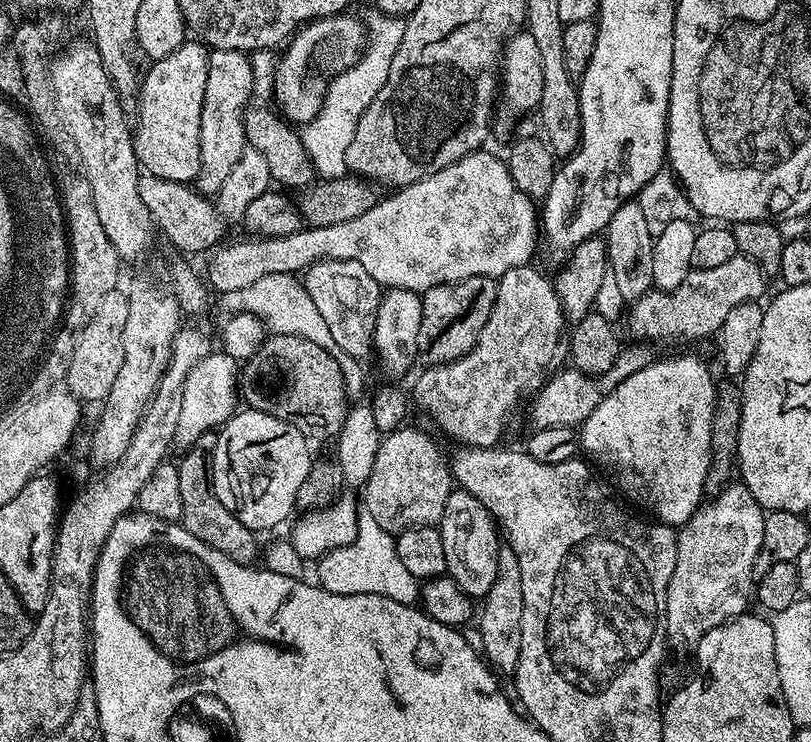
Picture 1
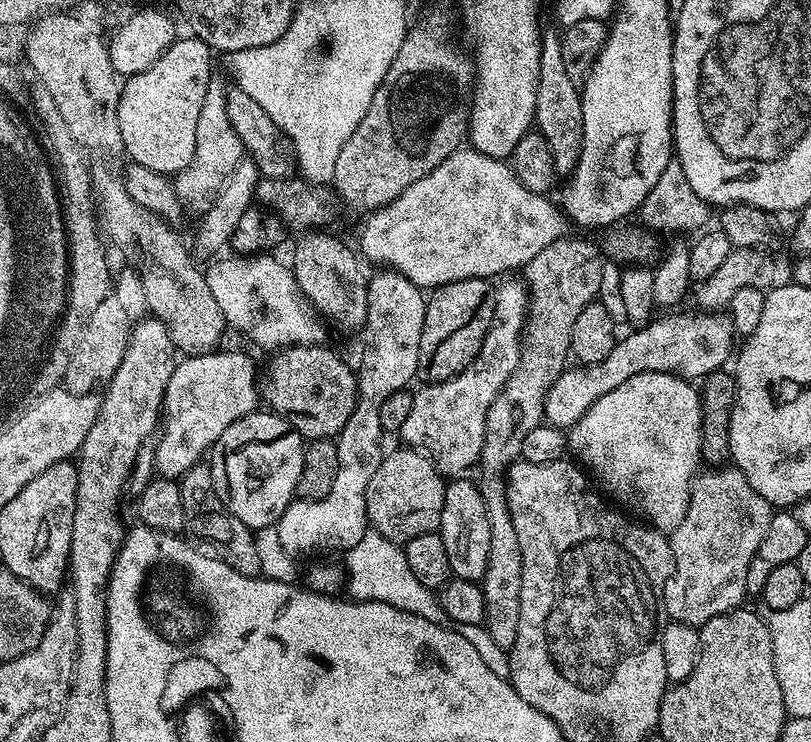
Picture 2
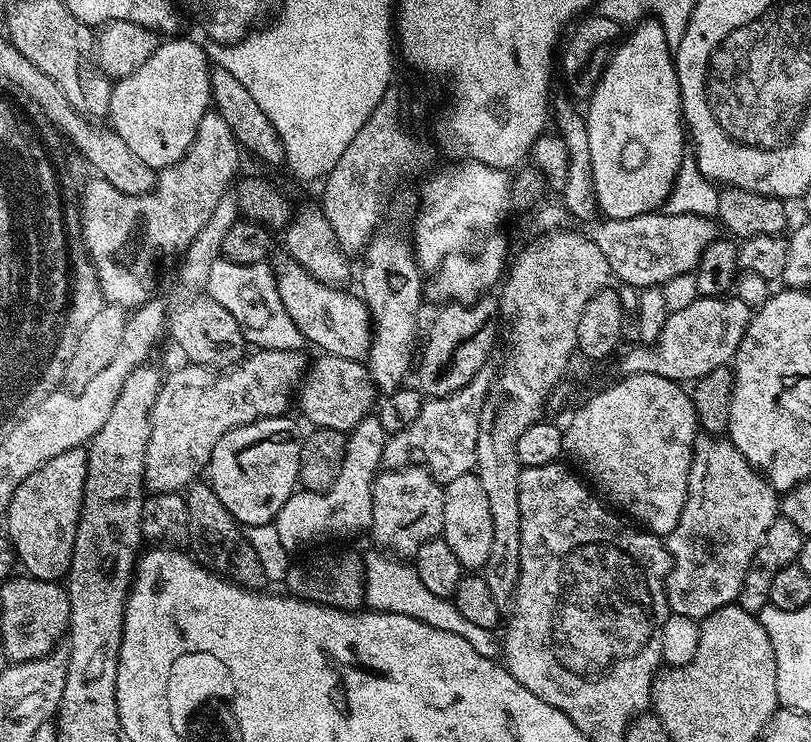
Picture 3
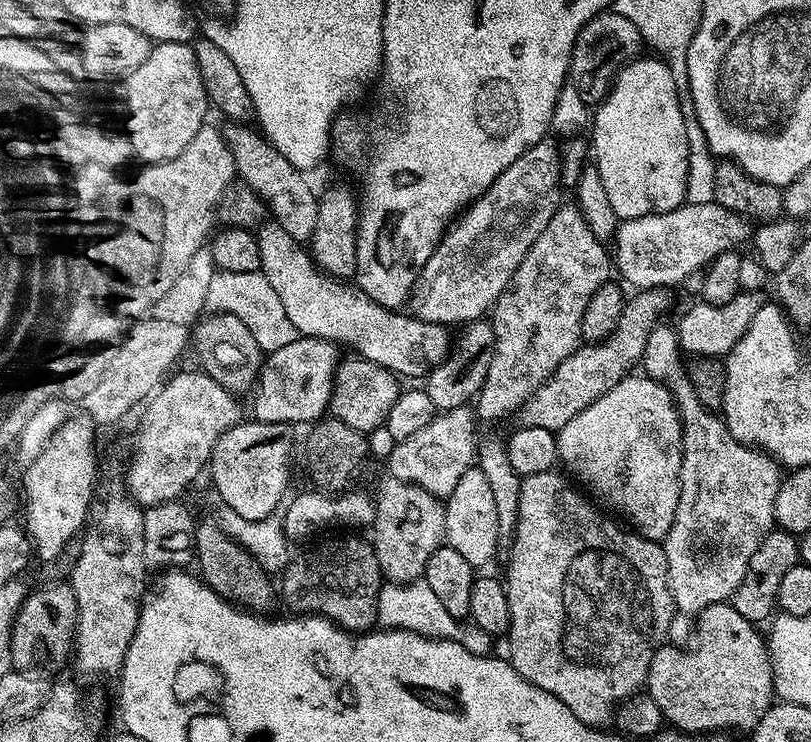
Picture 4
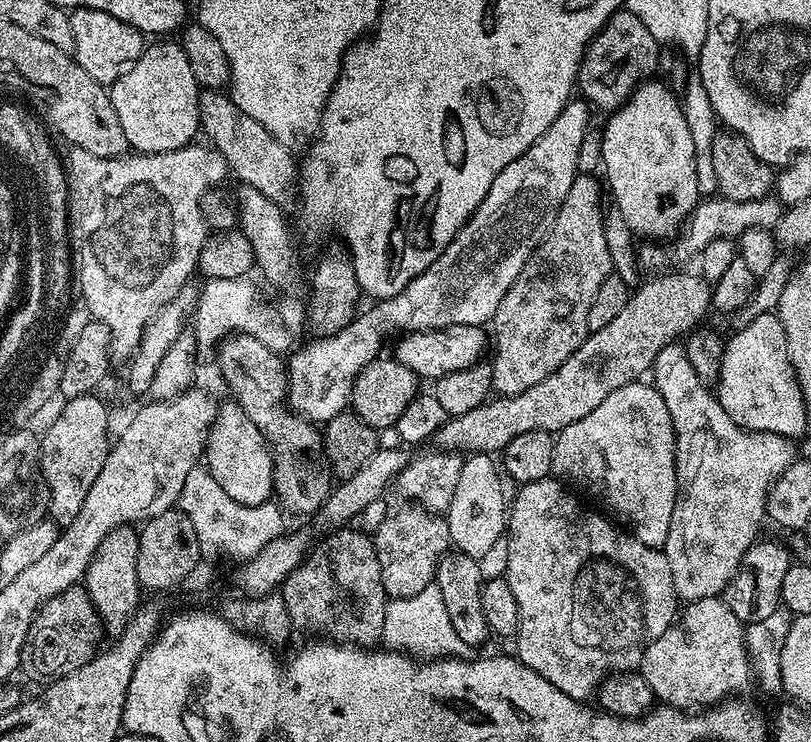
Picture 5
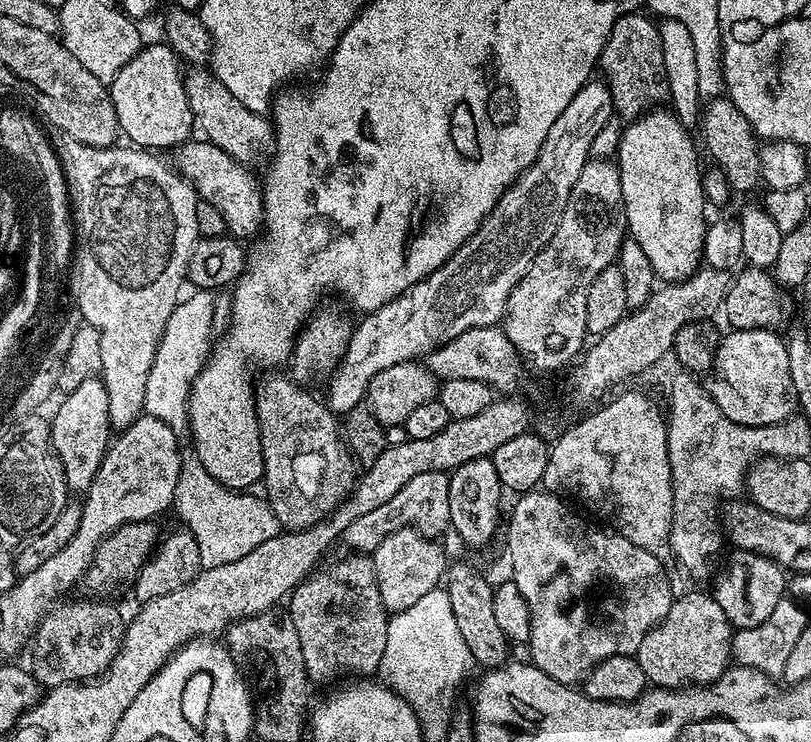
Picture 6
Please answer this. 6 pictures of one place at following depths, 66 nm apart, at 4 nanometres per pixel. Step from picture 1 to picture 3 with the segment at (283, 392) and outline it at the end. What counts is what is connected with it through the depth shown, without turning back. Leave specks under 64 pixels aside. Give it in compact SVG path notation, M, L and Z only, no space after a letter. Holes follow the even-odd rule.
M327 354L311 361L306 379L298 392L298 404L304 416L316 428L333 428L348 434L377 407L378 384L359 360L347 360Z

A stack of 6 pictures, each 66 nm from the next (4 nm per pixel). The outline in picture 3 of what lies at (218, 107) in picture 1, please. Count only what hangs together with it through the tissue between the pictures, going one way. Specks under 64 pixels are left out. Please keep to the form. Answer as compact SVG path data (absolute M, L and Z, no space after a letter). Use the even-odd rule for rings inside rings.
M210 110L202 118L194 134L194 142L188 147L188 153L177 164L159 169L153 191L135 196L116 190L114 186L110 186L110 182L99 178L89 179L85 183L80 198L78 230L84 234L82 243L92 258L100 279L100 289L107 303L132 310L155 293L152 291L156 288L156 272L151 264L159 256L179 257L190 246L190 242L194 242L198 230L202 230L202 226L206 226L210 219L210 214L214 214L214 206L218 206L218 202L233 187L241 171L240 156L242 157L242 149L236 143L230 126L226 126L226 121L215 110Z

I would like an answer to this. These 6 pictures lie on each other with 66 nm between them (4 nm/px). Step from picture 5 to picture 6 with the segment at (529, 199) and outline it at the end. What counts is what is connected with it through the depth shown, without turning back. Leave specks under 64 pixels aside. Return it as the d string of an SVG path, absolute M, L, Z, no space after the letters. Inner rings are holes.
M589 82L582 86L582 90L578 90L578 94L574 94L574 98L570 98L566 110L562 110L562 114L558 114L558 118L554 121L554 126L550 126L550 134L546 134L546 142L542 142L542 150L538 154L538 158L529 168L527 168L516 181L505 192L500 195L498 202L494 206L494 210L488 212L488 217L478 226L478 230L472 236L468 237L468 241L454 253L452 257L442 266L438 266L438 270L434 270L426 278L422 278L412 288L408 288L398 298L394 298L390 302L386 302L386 306L371 309L367 313L368 316L364 321L357 323L352 330L352 337L344 351L344 357L340 359L340 364L335 372L331 373L328 384L328 398L326 404L333 412L337 414L345 414L351 411L353 407L361 403L367 397L368 387L374 378L374 374L378 374L382 370L390 370L390 366L398 366L407 360L416 360L425 357L428 353L433 352L438 346L442 346L446 342L450 342L454 338L458 338L458 334L464 334L466 330L474 330L475 328L485 328L491 324L499 325L504 319L504 311L508 305L510 294L514 290L514 286L518 286L518 282L526 274L526 270L530 266L530 262L534 262L534 258L542 250L542 246L546 246L550 242L550 238L554 234L554 230L558 226L558 222L562 218L562 210L566 206L566 202L570 198L570 190L574 186L574 182L578 182L578 174L582 174L582 166L586 166L586 162L590 158L591 143L594 142L595 135L598 130L609 127L610 121L613 119L614 109L612 106L612 95L608 89L608 85L603 82Z

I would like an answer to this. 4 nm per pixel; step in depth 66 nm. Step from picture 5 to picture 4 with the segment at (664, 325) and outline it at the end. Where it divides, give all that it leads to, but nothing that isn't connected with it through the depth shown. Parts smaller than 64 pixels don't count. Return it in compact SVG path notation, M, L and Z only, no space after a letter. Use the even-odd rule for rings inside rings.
M667 287L646 288L637 291L636 297L629 299L622 310L622 318L618 318L618 326L605 340L581 343L580 347L554 370L548 379L528 401L520 407L518 413L519 427L542 426L551 432L559 432L574 414L582 414L590 402L602 398L606 390L618 386L624 377L633 371L632 368L641 363L646 350L646 338L650 338L650 330L658 323L656 315L664 312L672 304L672 292Z

